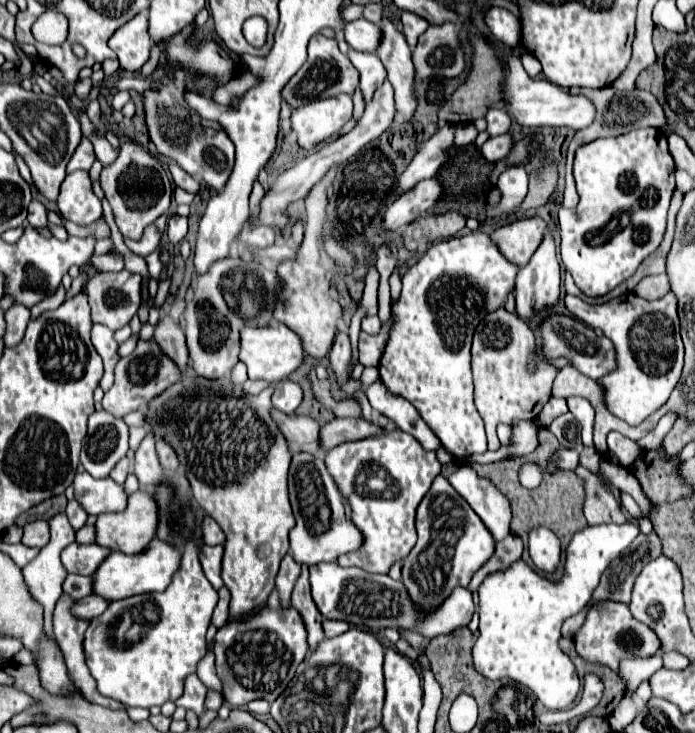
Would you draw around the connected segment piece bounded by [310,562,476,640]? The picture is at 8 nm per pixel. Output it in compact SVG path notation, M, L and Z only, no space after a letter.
M322 562L310 566L312 598L325 619L344 620L358 628L370 632L380 632L384 628L406 628L434 640L438 636L450 636L462 626L468 626L476 610L472 602L472 592L468 588L454 588L454 592L432 612L420 612L412 604L402 580L392 580L388 574L370 574L362 568L344 568L338 562Z

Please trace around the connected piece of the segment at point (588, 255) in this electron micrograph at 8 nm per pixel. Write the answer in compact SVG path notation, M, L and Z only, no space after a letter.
M656 128L632 130L616 138L600 138L576 150L574 178L580 202L572 210L560 210L558 218L562 244L568 244L568 272L586 296L604 296L614 290L660 246L666 232L666 212L674 192L674 170L666 136Z

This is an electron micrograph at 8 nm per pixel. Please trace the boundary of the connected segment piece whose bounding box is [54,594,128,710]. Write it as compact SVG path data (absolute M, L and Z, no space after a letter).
M62 594L54 608L54 634L62 648L68 676L72 676L72 684L80 688L80 692L90 700L92 704L100 704L112 710L128 710L122 704L116 704L114 700L100 696L96 692L96 680L92 680L92 674L88 672L88 666L84 662L84 632L90 624L90 620L80 620L78 616L72 616L72 596Z

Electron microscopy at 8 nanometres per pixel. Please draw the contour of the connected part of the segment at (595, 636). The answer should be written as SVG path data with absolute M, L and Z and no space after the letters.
M600 602L592 608L598 608L598 614L592 616L594 624L588 626L588 622L584 622L584 626L578 630L578 634L574 638L574 640L578 640L578 642L574 642L574 644L578 644L578 654L586 662L602 664L614 672L620 672L620 660L648 658L648 656L660 654L660 640L656 640L656 632L652 632L652 628L648 628L646 624L640 624L636 618L632 618L626 604Z

